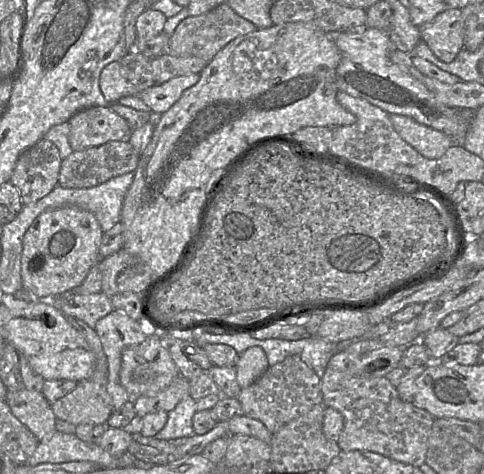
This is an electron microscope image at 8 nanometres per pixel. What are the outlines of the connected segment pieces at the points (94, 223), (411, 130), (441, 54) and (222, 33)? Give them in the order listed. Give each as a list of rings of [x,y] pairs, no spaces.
[[[63,207],[41,213],[26,231],[22,242],[23,287],[36,298],[65,294],[80,286],[88,272],[100,262],[103,231],[95,216],[77,207]]]
[[[390,114],[390,120],[399,136],[426,158],[438,159],[454,144],[443,132],[408,116]]]
[[[450,9],[420,27],[421,40],[443,62],[452,62],[464,48],[462,9]]]
[[[224,2],[205,14],[190,15],[183,19],[170,37],[168,54],[176,57],[194,56],[209,62],[229,42],[255,30],[257,27],[252,22],[239,16],[227,2]]]

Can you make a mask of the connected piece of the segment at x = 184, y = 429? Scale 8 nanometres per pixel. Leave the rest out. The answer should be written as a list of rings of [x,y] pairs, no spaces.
[[[188,395],[168,412],[165,426],[155,436],[163,440],[192,436],[194,434],[192,419],[195,412],[196,400]]]

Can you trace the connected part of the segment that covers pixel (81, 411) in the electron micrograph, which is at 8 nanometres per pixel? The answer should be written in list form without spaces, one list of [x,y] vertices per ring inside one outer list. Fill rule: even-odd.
[[[65,315],[69,324],[86,340],[95,356],[95,364],[92,374],[78,382],[76,388],[66,396],[50,404],[52,412],[59,420],[69,422],[75,426],[83,422],[91,422],[93,425],[106,424],[114,408],[111,397],[107,391],[108,385],[108,361],[104,353],[101,340],[94,329],[84,321]]]

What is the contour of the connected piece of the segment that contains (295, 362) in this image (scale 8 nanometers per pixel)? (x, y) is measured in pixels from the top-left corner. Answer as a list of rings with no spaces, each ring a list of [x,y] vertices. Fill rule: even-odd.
[[[298,355],[288,356],[270,366],[253,384],[242,388],[237,399],[245,416],[259,420],[273,434],[323,403],[321,377]]]

